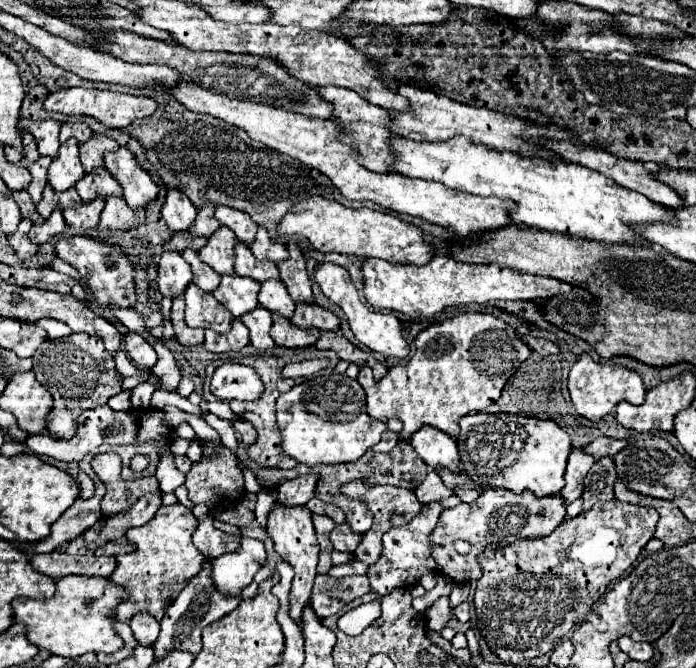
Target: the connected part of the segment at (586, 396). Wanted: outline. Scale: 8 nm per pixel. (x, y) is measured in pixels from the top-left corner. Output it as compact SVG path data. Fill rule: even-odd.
M582 354L572 370L570 370L570 376L568 376L568 392L570 392L570 398L572 398L572 404L576 408L576 412L592 422L598 422L600 418L604 418L606 414L610 414L614 410L614 406L622 400L634 404L634 406L640 406L644 404L644 394L646 394L646 388L642 384L642 378L624 368L624 366L614 366L614 364L598 364L594 362L588 354Z

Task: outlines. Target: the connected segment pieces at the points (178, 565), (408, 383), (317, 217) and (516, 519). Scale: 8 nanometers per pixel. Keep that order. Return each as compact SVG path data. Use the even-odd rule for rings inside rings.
M172 504L172 506L162 506L160 512L156 512L156 516L148 524L140 528L130 528L126 532L126 538L136 544L136 550L130 554L116 556L118 568L112 574L112 580L130 594L130 598L116 608L116 618L120 622L128 624L136 614L142 612L152 614L158 622L164 618L168 604L176 600L180 590L202 568L204 556L192 544L192 532L196 528L198 528L198 520L194 518L192 510L188 510L182 504Z
M458 314L422 330L414 344L414 358L406 366L390 368L380 382L374 382L370 368L360 368L358 374L366 392L366 412L376 420L396 418L404 424L398 440L410 440L422 426L438 428L456 438L460 418L484 412L494 404L508 378L530 356L530 348L516 336L514 328L494 314Z
M312 196L294 204L276 228L278 236L304 236L318 252L340 252L360 258L382 258L390 264L426 264L434 256L424 232L396 216L374 212L368 208L346 208L334 200Z
M504 488L484 490L476 502L458 504L454 508L446 508L440 514L440 520L430 534L436 570L440 574L446 574L448 578L452 578L458 584L476 582L482 576L482 572L478 568L478 554L482 554L486 548L490 548L490 550L504 548L520 538L528 538L528 540L544 538L558 524L562 524L564 516L566 516L566 504L560 504L560 496L548 496L548 500L536 500L536 496L532 496L532 492L514 494ZM456 540L468 540L472 546L470 552L458 554L454 550Z

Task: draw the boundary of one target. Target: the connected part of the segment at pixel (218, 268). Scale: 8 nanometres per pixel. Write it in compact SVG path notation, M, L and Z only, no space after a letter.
M220 226L208 238L206 248L198 256L220 276L234 274L234 246L236 246L236 236L232 236L232 230Z

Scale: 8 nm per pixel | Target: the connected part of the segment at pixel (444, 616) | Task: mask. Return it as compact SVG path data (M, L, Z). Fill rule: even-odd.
M442 596L434 602L434 606L426 612L428 618L428 628L434 632L442 632L442 628L446 628L448 620L452 618L452 608L450 608L450 600L448 596Z

